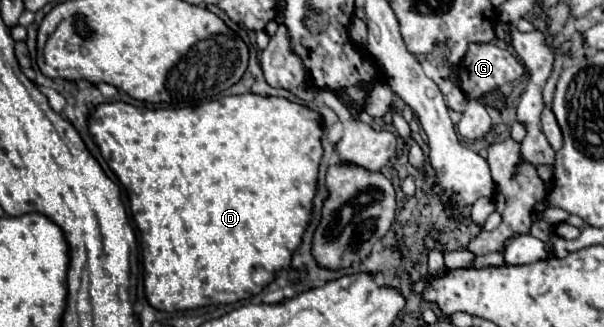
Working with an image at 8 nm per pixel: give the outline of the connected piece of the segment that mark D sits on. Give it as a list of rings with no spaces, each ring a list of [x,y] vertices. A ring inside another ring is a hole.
[[[243,93],[243,95],[229,95],[217,101],[207,101],[197,107],[181,107],[181,109],[139,109],[135,105],[113,101],[103,103],[95,107],[95,111],[89,117],[89,131],[95,137],[95,143],[101,149],[101,155],[105,157],[111,171],[119,177],[119,181],[129,191],[129,203],[131,203],[131,215],[133,221],[141,233],[141,241],[147,249],[143,249],[143,269],[145,269],[145,295],[149,303],[155,309],[163,311],[183,311],[183,309],[195,309],[205,305],[217,305],[217,303],[235,303],[241,299],[249,299],[257,295],[263,287],[255,285],[251,275],[255,267],[261,267],[269,273],[281,271],[289,267],[293,251],[301,245],[303,233],[313,217],[313,197],[317,193],[317,177],[319,177],[319,161],[323,157],[321,147],[321,135],[323,125],[319,119],[319,113],[293,103],[283,97],[267,97],[257,93]]]

